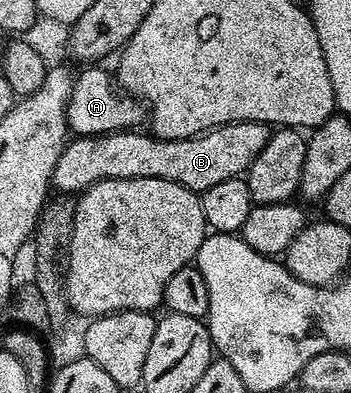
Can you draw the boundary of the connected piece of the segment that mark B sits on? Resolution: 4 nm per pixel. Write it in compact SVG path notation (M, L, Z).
M233 121L231 125L219 125L200 137L188 139L160 139L149 132L123 131L101 133L99 137L75 136L63 149L56 163L53 188L59 194L81 194L96 181L104 179L168 179L180 183L185 189L193 189L201 195L208 187L216 187L224 179L242 177L250 164L264 151L271 130L259 121Z

